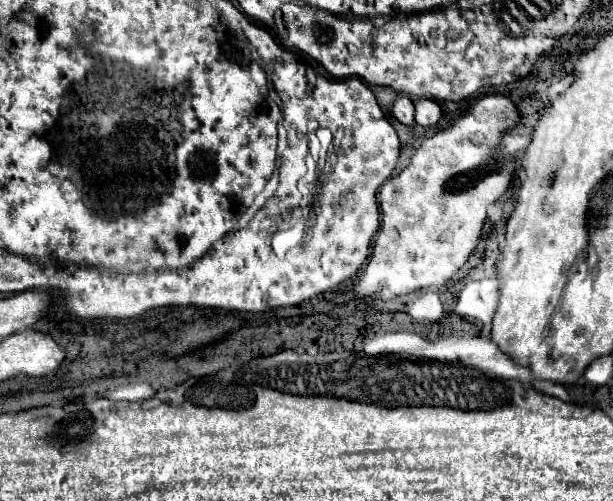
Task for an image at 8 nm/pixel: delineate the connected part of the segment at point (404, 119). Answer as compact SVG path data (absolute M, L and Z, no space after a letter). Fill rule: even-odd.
M404 94L398 96L398 100L394 102L394 108L392 108L392 114L398 122L406 124L406 126L412 126L414 124L414 104L410 98L406 98Z

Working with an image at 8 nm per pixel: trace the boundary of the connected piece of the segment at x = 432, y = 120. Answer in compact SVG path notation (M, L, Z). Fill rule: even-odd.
M422 98L422 100L416 102L416 122L420 126L434 126L434 124L438 124L440 116L442 116L442 110L440 110L440 106L434 100Z

